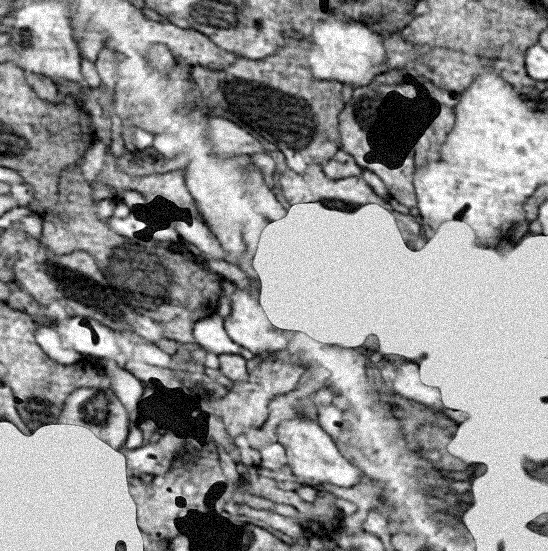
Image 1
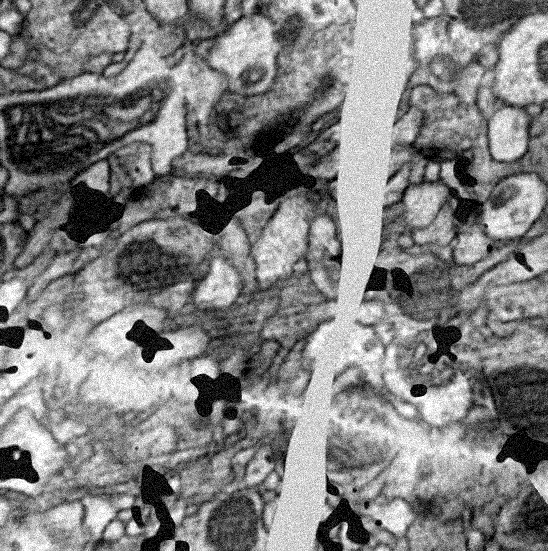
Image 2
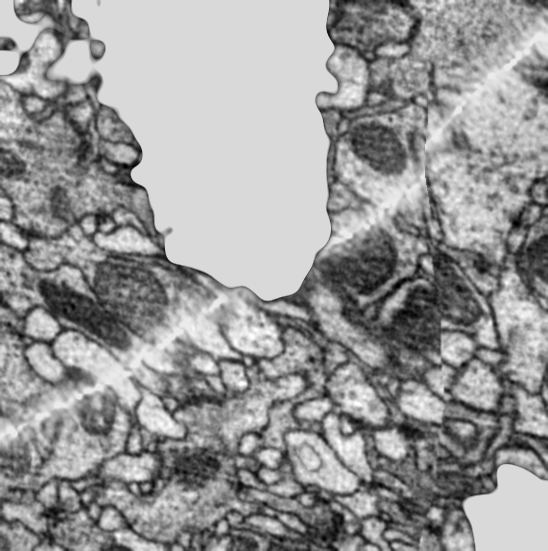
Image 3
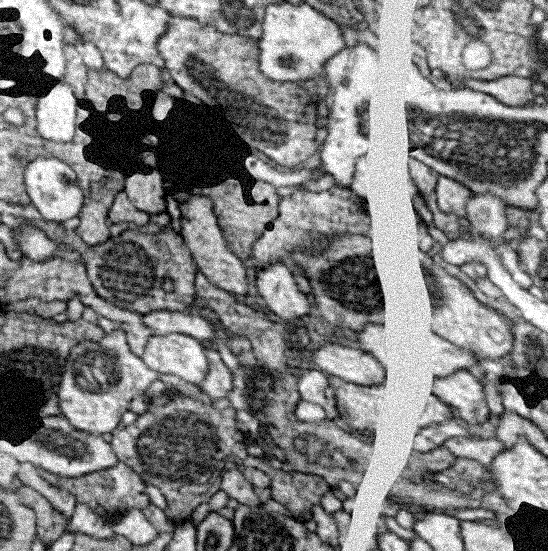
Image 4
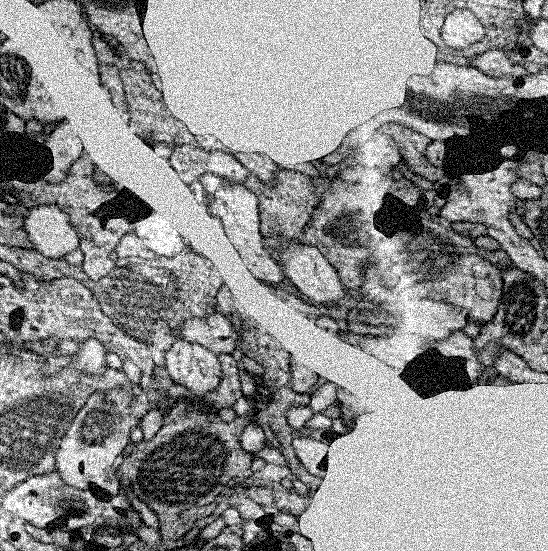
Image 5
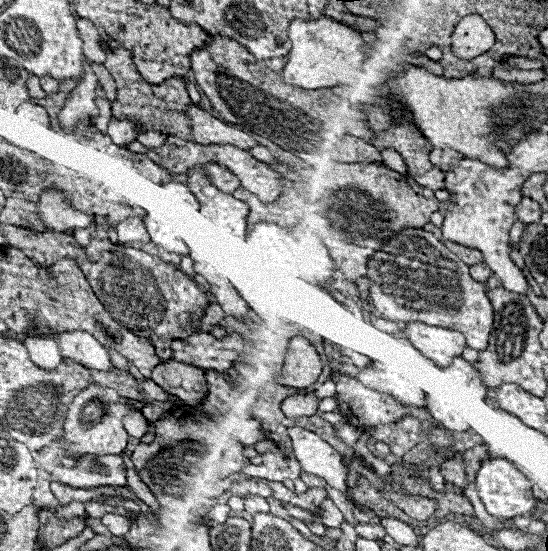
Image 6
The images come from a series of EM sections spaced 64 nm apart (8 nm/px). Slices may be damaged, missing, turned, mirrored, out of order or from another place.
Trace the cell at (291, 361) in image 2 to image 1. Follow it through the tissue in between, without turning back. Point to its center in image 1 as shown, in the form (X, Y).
(233, 366)

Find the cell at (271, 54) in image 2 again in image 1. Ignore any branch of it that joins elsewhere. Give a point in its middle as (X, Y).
(348, 52)

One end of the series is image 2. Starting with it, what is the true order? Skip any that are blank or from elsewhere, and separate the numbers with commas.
2, 4, 5, 6, 3, 1

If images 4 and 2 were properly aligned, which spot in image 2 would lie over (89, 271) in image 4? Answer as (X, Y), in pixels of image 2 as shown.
(468, 291)

